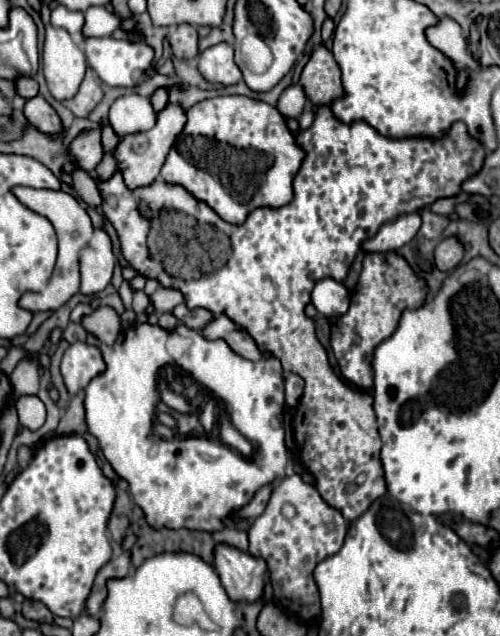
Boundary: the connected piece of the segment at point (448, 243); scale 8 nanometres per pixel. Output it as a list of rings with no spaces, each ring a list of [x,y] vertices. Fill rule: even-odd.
[[[445,238],[437,244],[435,248],[435,266],[441,272],[453,270],[463,258],[463,246],[459,244],[457,238]]]

